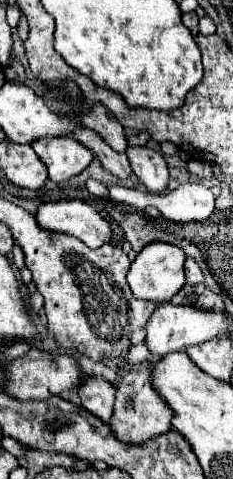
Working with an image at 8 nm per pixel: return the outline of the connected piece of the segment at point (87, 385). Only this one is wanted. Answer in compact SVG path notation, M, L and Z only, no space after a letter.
M86 375L78 387L78 395L82 407L100 417L102 421L110 421L114 407L114 387L104 377Z

